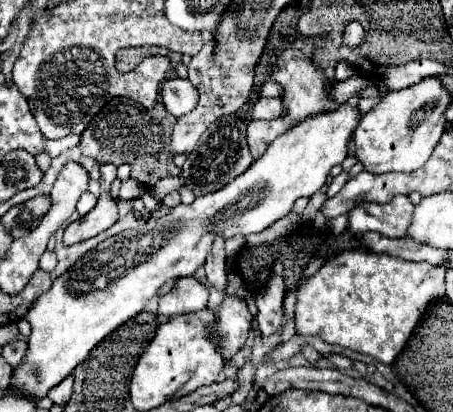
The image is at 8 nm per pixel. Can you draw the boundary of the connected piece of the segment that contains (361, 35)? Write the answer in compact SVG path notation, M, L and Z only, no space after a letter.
M349 22L345 26L345 32L343 32L343 42L347 46L361 46L365 42L365 28L361 26L361 22Z

